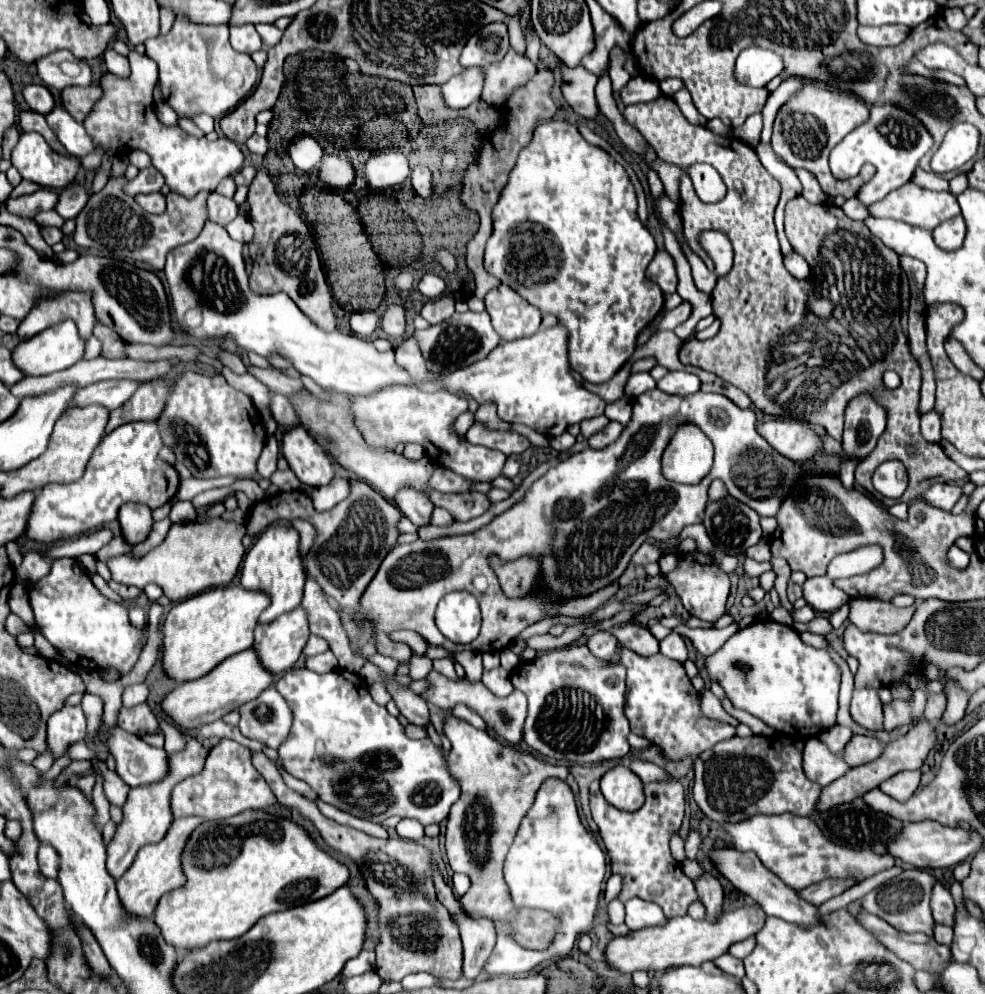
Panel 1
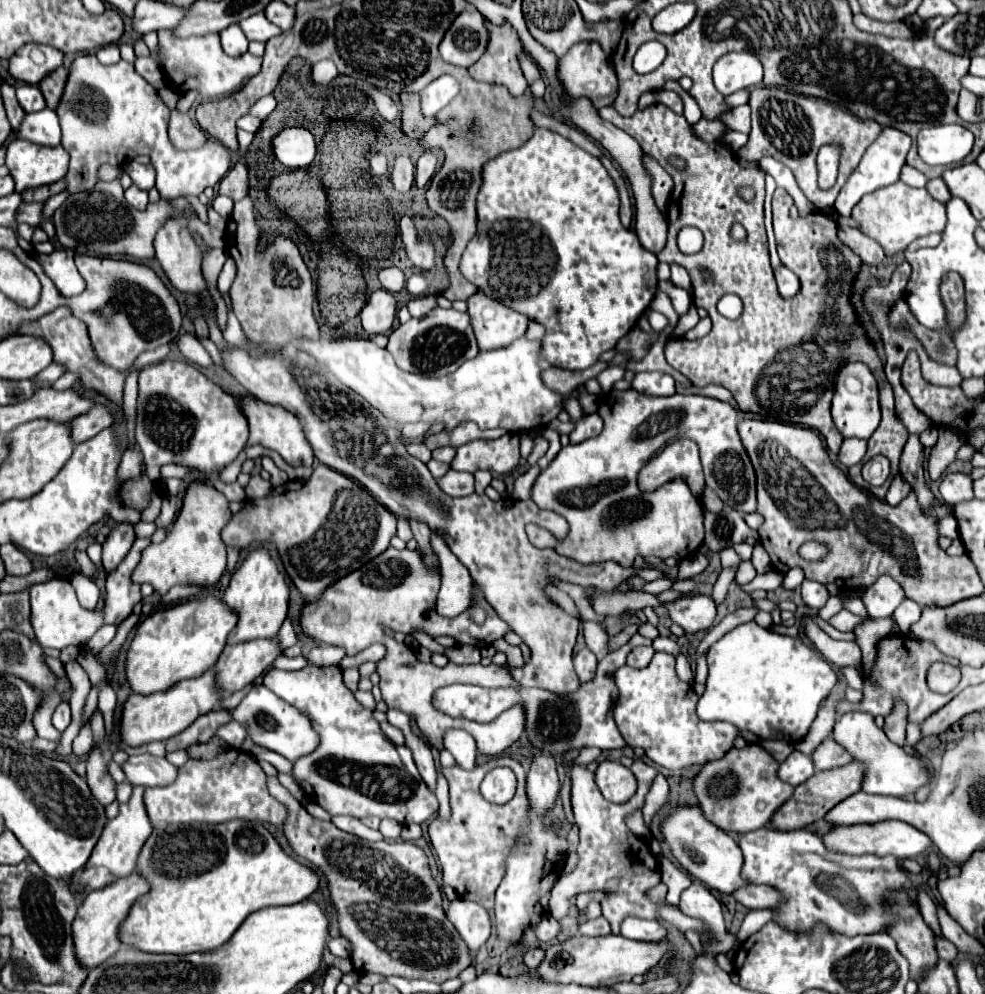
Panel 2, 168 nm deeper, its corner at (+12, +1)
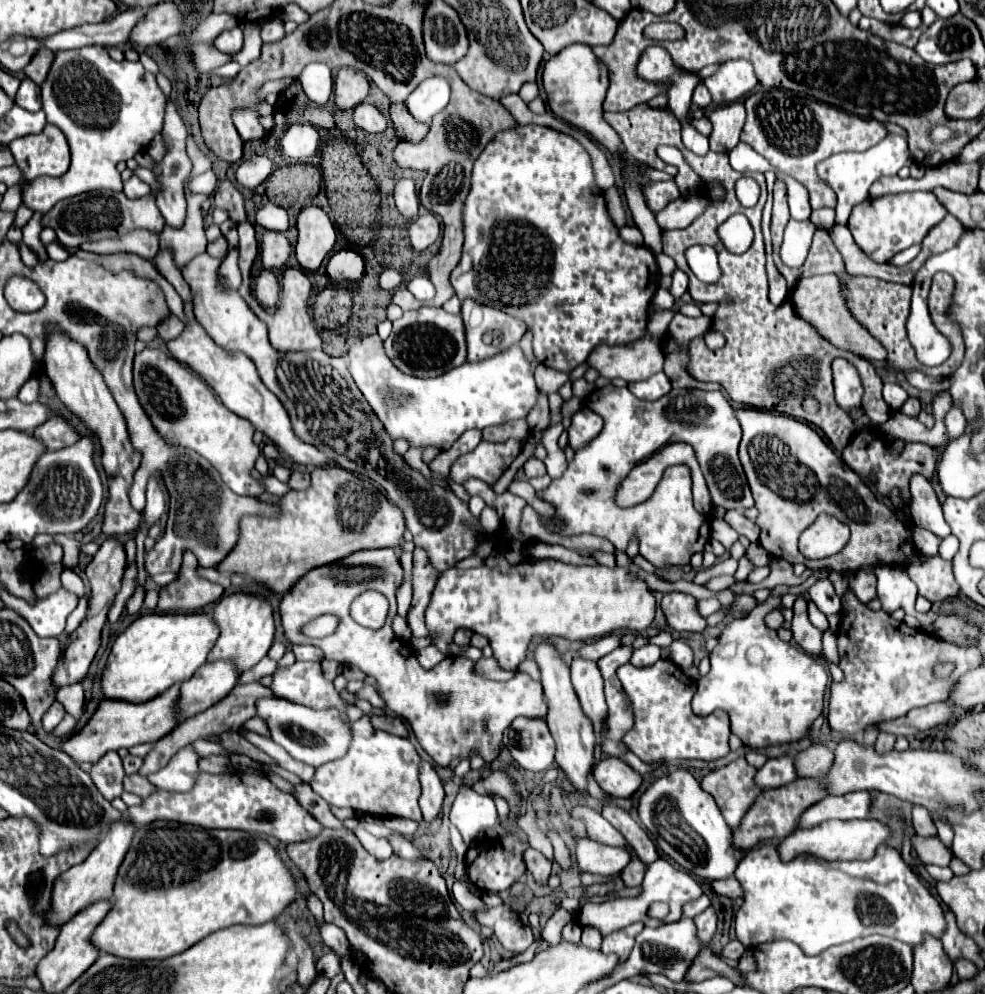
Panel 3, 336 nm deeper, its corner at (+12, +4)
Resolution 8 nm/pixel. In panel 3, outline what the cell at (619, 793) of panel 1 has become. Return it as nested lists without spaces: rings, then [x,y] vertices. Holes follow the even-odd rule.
[[[604,758],[594,766],[594,780],[598,786],[612,794],[628,798],[640,788],[640,774],[634,772],[624,760],[620,758]]]

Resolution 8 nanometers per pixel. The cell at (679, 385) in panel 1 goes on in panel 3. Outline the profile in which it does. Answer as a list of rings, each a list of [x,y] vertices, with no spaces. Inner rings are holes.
[[[658,372],[650,376],[648,380],[628,384],[628,390],[632,390],[634,396],[638,396],[640,400],[656,400],[670,392],[670,380],[666,378],[664,372]]]

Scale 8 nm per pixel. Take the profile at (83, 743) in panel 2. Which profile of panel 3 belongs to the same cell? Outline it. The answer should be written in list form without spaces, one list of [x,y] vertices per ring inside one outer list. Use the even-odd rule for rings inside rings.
[[[82,684],[74,686],[62,686],[56,694],[56,700],[66,708],[68,714],[74,716],[74,720],[80,720],[84,714],[84,688]]]

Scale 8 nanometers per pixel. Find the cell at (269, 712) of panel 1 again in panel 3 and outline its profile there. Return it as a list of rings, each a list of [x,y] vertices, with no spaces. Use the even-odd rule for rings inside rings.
[[[266,696],[256,700],[256,716],[266,722],[270,736],[278,746],[282,746],[292,758],[314,768],[344,756],[344,752],[348,750],[350,732],[340,716],[336,716],[336,712],[314,712],[312,708],[304,708],[302,704]]]

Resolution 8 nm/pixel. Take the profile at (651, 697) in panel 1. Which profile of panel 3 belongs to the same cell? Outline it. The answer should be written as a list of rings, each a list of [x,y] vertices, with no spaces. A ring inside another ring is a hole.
[[[662,658],[646,668],[624,664],[618,668],[618,678],[632,704],[634,714],[634,726],[628,730],[622,742],[642,762],[652,764],[658,760],[686,760],[686,758],[718,760],[730,754],[728,716],[724,712],[720,712],[718,716],[712,714],[704,718],[694,716],[690,700],[696,694],[696,682],[684,676],[674,662]]]

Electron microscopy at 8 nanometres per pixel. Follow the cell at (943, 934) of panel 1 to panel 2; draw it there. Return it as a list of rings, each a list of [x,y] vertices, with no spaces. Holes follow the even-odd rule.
[[[936,939],[936,949],[938,949],[940,959],[948,959],[948,963],[954,963],[958,957],[954,943],[948,943],[948,939]]]

